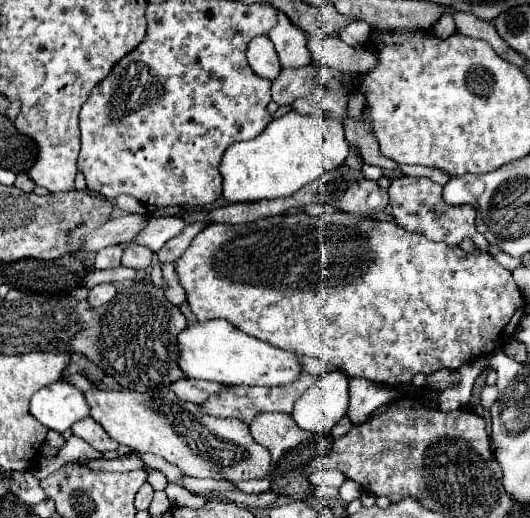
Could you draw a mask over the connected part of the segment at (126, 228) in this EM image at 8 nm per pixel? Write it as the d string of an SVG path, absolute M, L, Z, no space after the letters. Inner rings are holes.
M129 213L123 217L115 217L105 225L97 227L95 231L91 231L85 237L81 251L101 251L109 245L131 243L141 233L141 227L145 227L145 219L149 219L149 215Z

